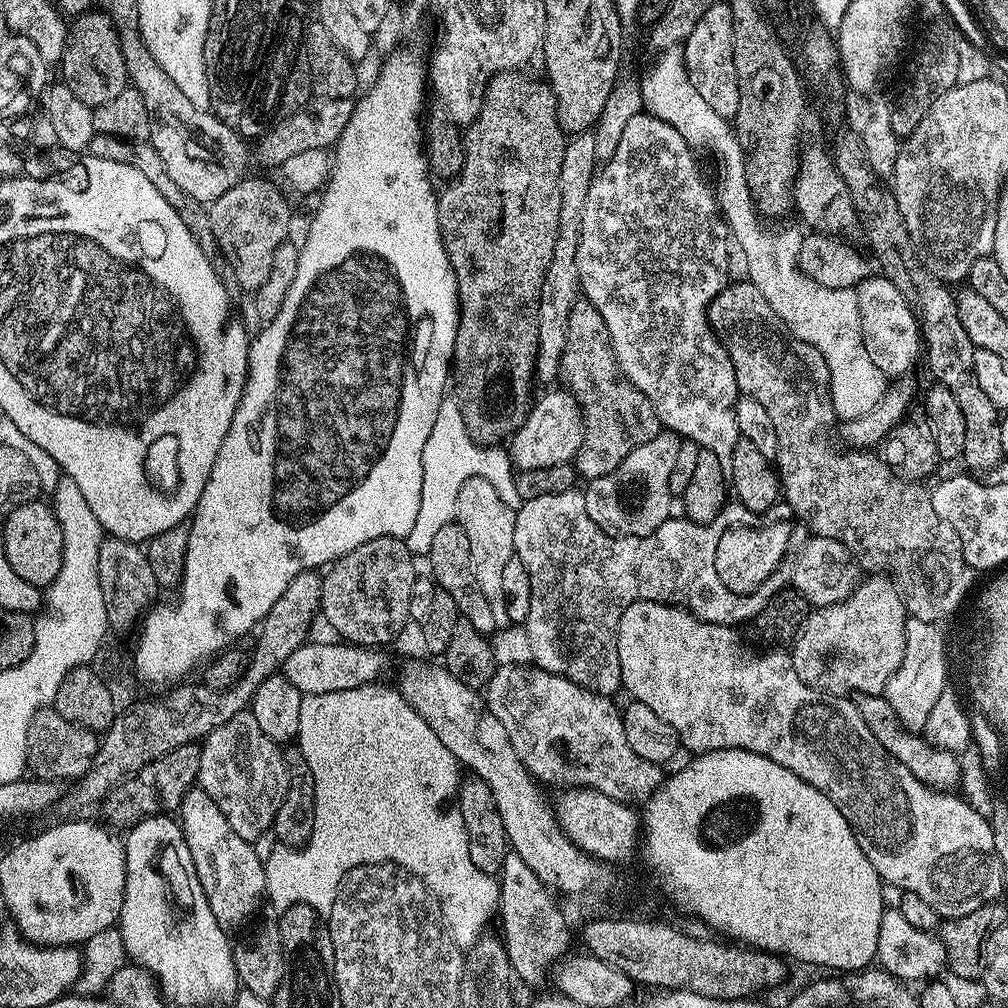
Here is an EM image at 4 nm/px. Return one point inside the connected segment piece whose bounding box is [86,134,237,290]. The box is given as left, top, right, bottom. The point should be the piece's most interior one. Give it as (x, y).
(141, 155)

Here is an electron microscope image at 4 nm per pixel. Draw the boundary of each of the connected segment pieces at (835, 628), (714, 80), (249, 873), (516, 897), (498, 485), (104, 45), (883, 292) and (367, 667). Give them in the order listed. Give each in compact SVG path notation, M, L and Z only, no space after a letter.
M887 575L869 577L861 579L842 602L809 611L790 644L798 678L830 696L879 696L902 662L906 646L904 597Z
M717 2L710 6L710 10L706 10L698 26L694 26L694 30L682 45L690 81L698 88L699 94L706 98L711 109L727 118L735 117L740 101L738 74L734 66L735 37L734 8L724 2Z
M198 786L185 792L180 800L178 823L184 832L186 846L190 846L190 858L194 858L194 870L198 874L198 882L202 882L206 902L210 902L210 910L214 910L214 918L218 918L218 926L233 930L246 923L266 896L262 856L252 849L255 847L249 841L234 834L230 822L226 822L226 814L222 814L214 798Z
M509 851L504 866L498 873L500 882L500 907L498 922L504 926L502 943L508 951L508 960L512 963L512 971L526 983L540 984L544 980L544 971L555 965L569 951L568 920L562 909L556 905L557 897L518 858L518 854Z
M445 395L442 406L438 406L438 418L434 418L434 427L430 429L430 438L426 438L426 446L422 450L422 502L418 504L418 518L414 518L414 527L406 537L408 549L413 554L426 554L434 543L434 537L442 526L453 523L458 506L458 490L462 490L462 482L470 478L486 478L494 490L498 490L498 498L506 502L513 510L520 507L522 501L516 485L516 472L512 466L509 449L504 446L485 446L474 442L466 430L466 422L462 422L462 410L458 406L455 395Z
M84 10L76 21L71 21L68 42L64 45L64 59L60 61L59 71L64 71L62 83L74 90L77 98L82 98L92 109L111 102L122 90L130 87L126 58L122 58L120 34L116 31L108 13L103 10Z
M873 274L861 284L856 285L858 298L858 314L860 329L866 346L866 354L874 361L874 366L882 370L885 378L909 375L916 364L916 359L922 356L922 337L917 313L908 303L909 297L900 293L900 288L894 286L882 274Z
M306 642L286 658L282 674L305 696L314 694L334 694L334 690L354 690L358 686L375 684L388 668L388 660L383 651L364 648L361 644L335 642L336 644L312 644Z

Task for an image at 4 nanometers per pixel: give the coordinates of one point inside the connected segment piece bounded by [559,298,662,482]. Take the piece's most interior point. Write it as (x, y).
(617, 417)

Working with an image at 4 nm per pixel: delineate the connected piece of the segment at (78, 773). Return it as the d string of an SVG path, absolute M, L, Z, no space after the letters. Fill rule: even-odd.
M49 706L43 708L38 714L34 714L34 718L30 722L26 746L28 747L27 771L35 779L75 782L86 774L86 770L90 770L90 766L96 757L96 752L100 749L100 740L97 733L88 728L79 728L77 724L72 724L66 718L62 718L62 714L58 714L55 707Z

